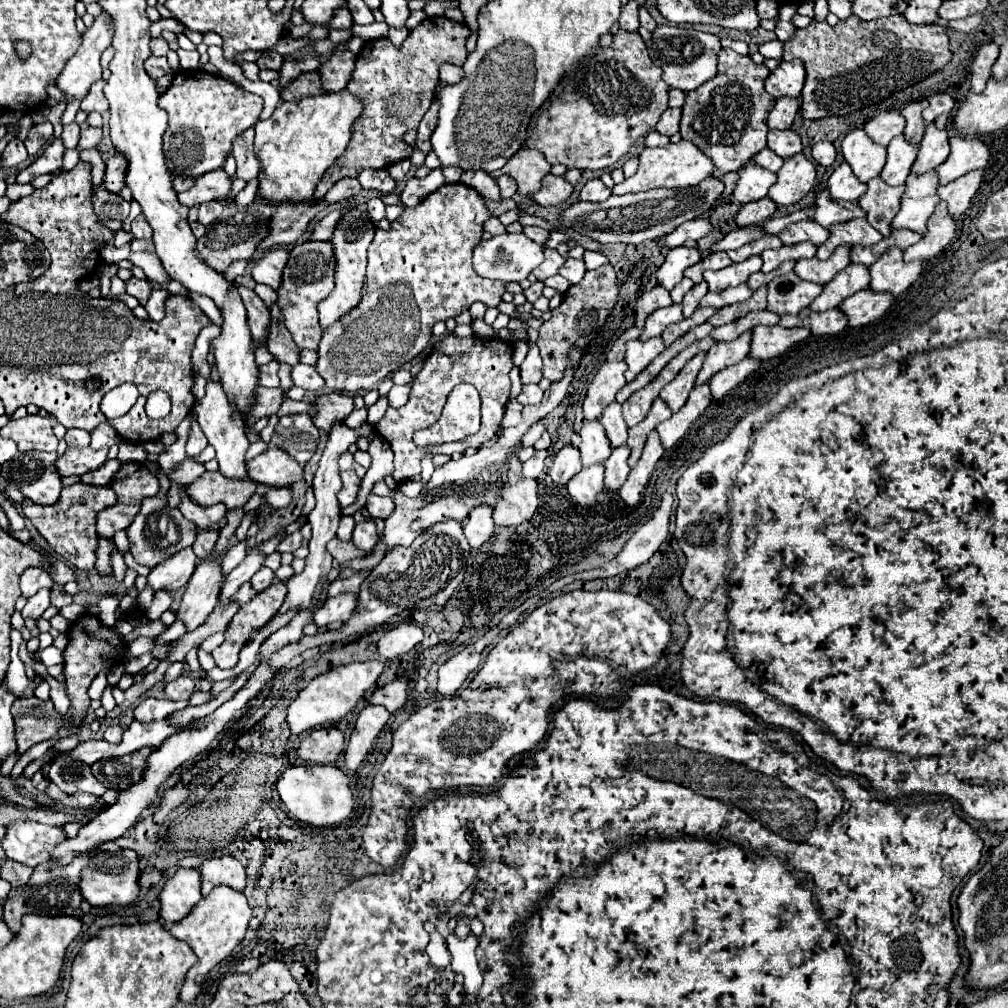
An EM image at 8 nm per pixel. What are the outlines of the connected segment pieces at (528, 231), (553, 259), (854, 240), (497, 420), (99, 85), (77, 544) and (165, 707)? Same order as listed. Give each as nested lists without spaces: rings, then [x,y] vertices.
[[[525,226],[525,228],[523,228],[523,234],[529,236],[531,240],[535,240],[535,242],[541,244],[541,246],[545,246],[547,240],[549,240],[549,232],[543,230],[543,228],[539,228],[539,226]]]
[[[545,248],[545,260],[543,260],[541,266],[537,266],[537,268],[533,270],[533,276],[535,276],[537,280],[545,280],[545,278],[557,274],[557,270],[559,270],[559,266],[561,266],[563,262],[565,262],[565,258],[563,258],[557,250]]]
[[[851,220],[849,224],[837,224],[837,228],[829,230],[831,236],[825,242],[825,246],[821,246],[817,250],[817,258],[819,260],[827,260],[837,246],[849,244],[849,246],[873,246],[877,242],[883,240],[883,236],[865,220]]]
[[[455,334],[445,336],[441,348],[427,358],[421,372],[417,374],[413,390],[409,394],[409,402],[397,410],[389,408],[385,416],[375,424],[377,434],[383,436],[391,444],[391,450],[395,452],[395,470],[393,470],[395,482],[403,482],[417,476],[417,446],[413,442],[413,432],[431,426],[441,416],[449,392],[459,382],[473,384],[481,394],[481,430],[475,436],[471,436],[469,442],[463,442],[463,452],[467,448],[479,448],[497,436],[505,414],[505,406],[509,402],[509,390],[511,390],[509,370],[513,368],[513,350],[485,348],[487,343],[488,341],[475,336],[469,338],[459,338]]]
[[[99,80],[99,82],[95,82],[91,88],[89,88],[89,92],[87,92],[87,96],[83,98],[83,102],[81,102],[81,110],[85,110],[87,114],[89,112],[99,112],[99,114],[105,114],[107,110],[109,110],[109,104],[107,104],[107,100],[105,100],[105,96],[103,96],[103,86],[105,86],[105,80]]]
[[[79,482],[73,486],[63,486],[59,500],[49,506],[23,500],[23,516],[29,518],[29,522],[49,542],[55,554],[67,558],[69,566],[75,566],[79,570],[91,570],[95,566],[95,546],[99,540],[95,532],[95,518],[101,510],[113,506],[115,502],[117,498],[111,486],[89,486]]]
[[[145,698],[135,706],[135,720],[137,722],[151,722],[151,720],[163,720],[169,716],[169,712],[181,710],[187,706],[187,700],[183,702],[171,702],[171,700],[157,700],[157,698]]]

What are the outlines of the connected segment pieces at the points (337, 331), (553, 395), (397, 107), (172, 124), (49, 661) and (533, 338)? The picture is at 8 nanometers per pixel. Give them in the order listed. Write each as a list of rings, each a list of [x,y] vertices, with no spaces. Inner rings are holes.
[[[457,182],[457,184],[443,184],[439,190],[431,192],[429,196],[425,196],[415,208],[405,208],[403,214],[391,224],[391,230],[385,232],[385,230],[377,230],[375,232],[375,238],[369,246],[369,254],[367,254],[367,280],[365,280],[365,288],[363,288],[363,298],[361,298],[361,304],[349,312],[349,316],[343,316],[333,328],[329,328],[329,332],[323,332],[323,340],[319,344],[319,360],[317,360],[317,372],[323,376],[323,380],[327,382],[327,388],[331,390],[339,390],[339,392],[359,392],[361,388],[363,390],[371,390],[379,384],[379,380],[383,380],[385,376],[389,376],[393,370],[397,370],[399,366],[411,362],[415,356],[419,356],[425,346],[429,344],[431,340],[431,330],[437,322],[447,322],[449,318],[457,318],[463,310],[467,310],[473,302],[483,302],[485,306],[499,306],[501,302],[501,294],[505,292],[505,284],[501,280],[487,280],[487,278],[481,278],[477,276],[477,272],[471,268],[471,250],[473,246],[481,240],[481,234],[483,234],[483,222],[489,220],[493,214],[491,210],[487,208],[485,204],[485,198],[479,194],[479,190],[475,190],[473,186],[467,186],[463,182]]]
[[[573,346],[569,350],[569,366],[565,368],[563,378],[551,384],[551,388],[545,392],[539,406],[525,406],[523,408],[523,422],[519,422],[513,428],[505,428],[495,442],[491,442],[491,444],[487,444],[487,446],[483,446],[483,448],[479,448],[479,450],[475,450],[471,454],[463,454],[459,460],[449,460],[447,464],[437,466],[431,480],[429,480],[429,484],[423,488],[423,492],[417,498],[407,498],[399,490],[391,490],[383,480],[379,480],[373,486],[373,492],[379,494],[379,496],[393,498],[395,510],[385,520],[385,530],[379,536],[377,544],[385,544],[385,552],[389,552],[389,550],[393,550],[397,546],[407,548],[421,532],[425,532],[429,526],[433,526],[437,522],[445,522],[445,520],[463,522],[469,516],[469,512],[475,506],[481,506],[481,504],[487,504],[487,506],[495,508],[497,500],[501,500],[501,488],[503,488],[507,472],[509,472],[509,454],[517,452],[521,448],[521,438],[525,436],[525,432],[535,422],[545,418],[551,410],[555,410],[561,404],[561,400],[565,398],[567,388],[569,388],[569,384],[573,380],[577,364],[581,360],[581,354],[583,352],[581,352],[579,346]]]
[[[441,16],[427,18],[415,30],[411,30],[401,48],[393,48],[387,38],[363,44],[361,52],[357,54],[357,66],[347,84],[347,90],[363,102],[363,112],[353,122],[347,150],[317,184],[315,192],[319,200],[337,180],[345,176],[357,178],[361,170],[389,168],[411,156],[413,146],[409,146],[403,136],[407,130],[417,130],[423,114],[429,110],[429,104],[435,98],[435,86],[439,82],[439,64],[451,62],[461,66],[465,62],[467,36],[469,28],[465,24]]]
[[[181,70],[159,98],[159,104],[169,114],[169,128],[163,136],[169,170],[185,176],[201,176],[221,168],[231,154],[233,140],[255,126],[263,112],[261,96],[245,92],[241,86],[203,70]]]
[[[49,646],[41,652],[41,660],[45,666],[53,666],[53,664],[61,664],[63,662],[63,652],[55,646]]]
[[[533,328],[527,331],[529,336],[529,354],[521,364],[521,382],[523,384],[537,384],[541,380],[541,356],[539,356],[539,348],[537,348],[537,332]]]

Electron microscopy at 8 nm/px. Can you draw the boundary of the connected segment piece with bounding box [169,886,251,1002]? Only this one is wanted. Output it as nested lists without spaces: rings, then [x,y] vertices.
[[[217,886],[209,896],[201,898],[197,902],[193,912],[189,912],[189,916],[185,916],[185,920],[181,920],[169,928],[169,932],[175,938],[187,942],[199,958],[197,964],[185,976],[185,984],[183,984],[183,990],[179,996],[181,1002],[193,1002],[197,998],[209,970],[213,966],[217,966],[219,962],[223,962],[233,952],[233,948],[245,938],[249,920],[251,920],[251,906],[247,904],[247,898],[241,892],[233,892],[233,888]]]

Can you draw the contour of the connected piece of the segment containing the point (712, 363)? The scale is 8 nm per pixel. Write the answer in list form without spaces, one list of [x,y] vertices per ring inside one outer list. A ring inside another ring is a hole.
[[[745,332],[745,336],[739,336],[737,340],[733,340],[733,344],[715,344],[707,352],[695,384],[697,386],[707,384],[709,378],[713,378],[719,370],[739,364],[749,354],[749,342],[751,342],[751,332]]]

